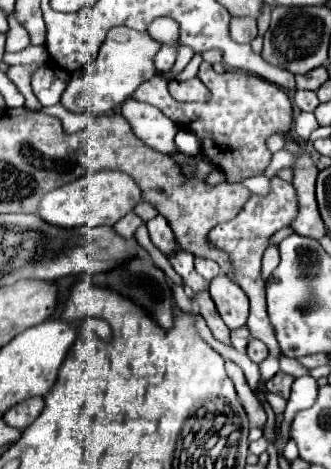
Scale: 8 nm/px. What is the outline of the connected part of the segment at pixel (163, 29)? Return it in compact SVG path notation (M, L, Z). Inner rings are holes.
M157 18L149 26L149 34L161 42L173 42L177 38L177 24L171 18Z

